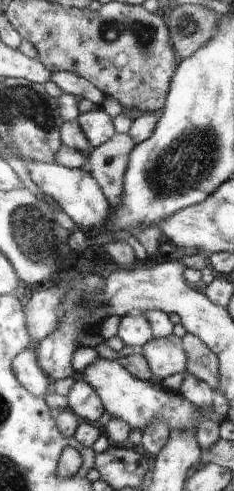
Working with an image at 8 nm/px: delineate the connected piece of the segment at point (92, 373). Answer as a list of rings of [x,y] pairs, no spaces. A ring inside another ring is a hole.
[[[98,357],[90,367],[86,367],[81,372],[81,378],[96,390],[96,393],[100,396],[100,401],[104,402],[104,409],[108,410],[111,417],[124,419],[131,429],[138,429],[138,431],[143,432],[150,425],[150,421],[154,421],[154,419],[164,421],[170,432],[174,431],[174,429],[182,429],[182,431],[194,429],[199,409],[196,409],[193,403],[186,401],[179,392],[154,387],[152,380],[132,377],[118,363],[118,360]]]

